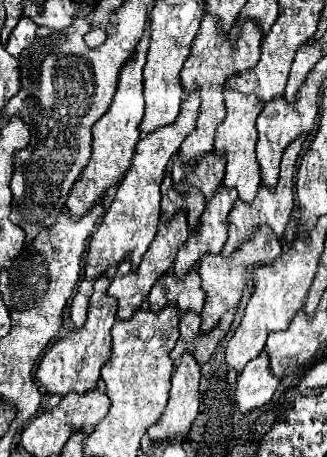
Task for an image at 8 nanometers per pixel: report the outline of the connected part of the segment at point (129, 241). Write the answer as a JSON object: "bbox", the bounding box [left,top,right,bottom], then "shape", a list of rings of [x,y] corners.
{"bbox":[70,95,200,331],"shape":[[[192,95],[192,99],[184,99],[182,111],[172,125],[168,125],[164,129],[156,129],[154,133],[142,137],[140,143],[136,145],[132,167],[128,171],[128,175],[122,179],[120,187],[116,189],[114,201],[110,203],[110,209],[102,217],[98,231],[90,237],[84,275],[82,275],[82,281],[76,289],[72,305],[70,305],[70,319],[72,319],[74,331],[80,331],[84,327],[88,299],[92,295],[92,285],[100,275],[104,275],[110,267],[120,265],[122,261],[130,261],[132,271],[138,269],[142,255],[146,253],[148,245],[152,243],[152,239],[156,235],[156,227],[158,227],[158,219],[160,219],[160,183],[164,179],[164,169],[166,169],[170,157],[178,153],[182,141],[194,131],[198,111],[200,111],[198,95]]]}

